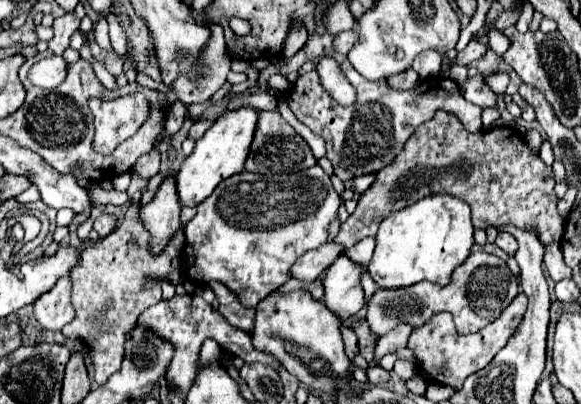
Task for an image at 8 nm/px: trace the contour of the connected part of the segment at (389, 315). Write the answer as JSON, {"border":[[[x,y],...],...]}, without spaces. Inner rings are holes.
{"border":[[[480,251],[480,253],[470,253],[470,257],[452,273],[452,281],[446,287],[440,287],[430,281],[420,281],[412,287],[402,287],[402,289],[390,289],[390,291],[378,289],[374,297],[368,301],[366,321],[370,329],[378,337],[382,337],[398,323],[410,323],[412,327],[420,327],[436,313],[448,311],[454,317],[456,331],[466,335],[466,333],[476,333],[494,319],[498,319],[500,313],[510,305],[510,301],[516,295],[518,295],[518,279],[514,277],[506,261],[498,259],[496,255]]]}

